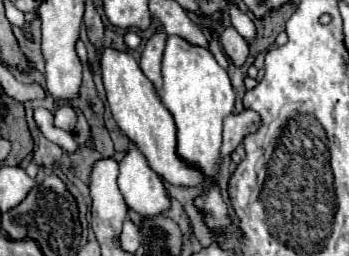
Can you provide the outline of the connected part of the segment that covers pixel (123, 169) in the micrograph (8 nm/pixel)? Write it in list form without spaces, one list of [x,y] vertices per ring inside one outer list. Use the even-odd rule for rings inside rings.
[[[129,141],[119,161],[117,183],[129,209],[137,211],[141,217],[157,217],[171,209],[171,199],[161,177],[149,167],[145,155],[133,141]]]

